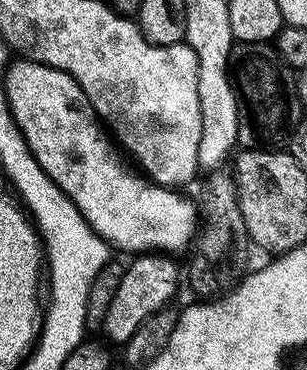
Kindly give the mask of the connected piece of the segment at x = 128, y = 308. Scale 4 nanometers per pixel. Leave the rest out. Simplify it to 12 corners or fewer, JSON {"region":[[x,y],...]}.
{"region":[[141,253],[99,328],[125,344],[174,302],[176,258]]}

